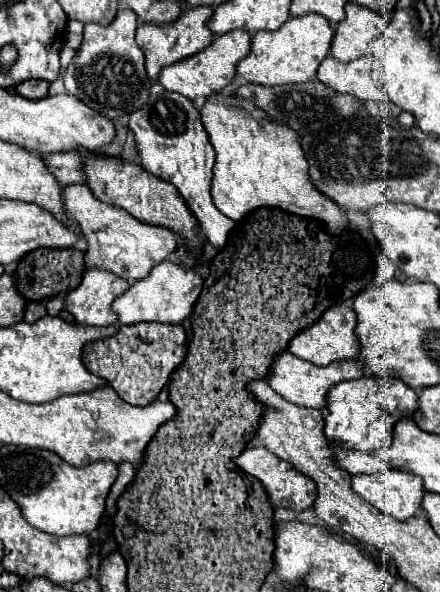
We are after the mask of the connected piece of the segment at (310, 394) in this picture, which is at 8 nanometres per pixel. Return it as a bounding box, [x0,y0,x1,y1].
[264,350,362,408]

